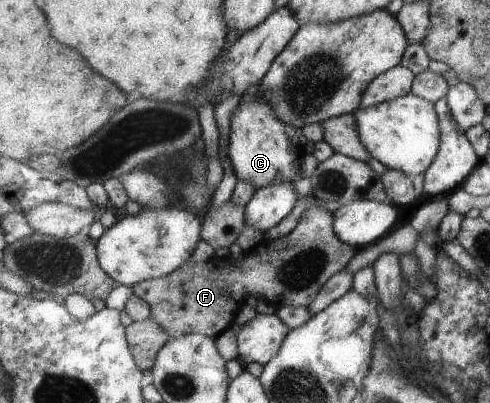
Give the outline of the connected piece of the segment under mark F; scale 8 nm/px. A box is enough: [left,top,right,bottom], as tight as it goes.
[134,199,355,339]

